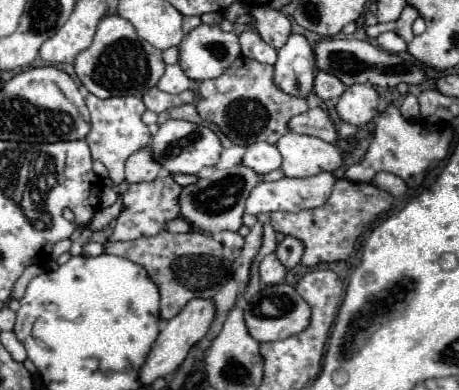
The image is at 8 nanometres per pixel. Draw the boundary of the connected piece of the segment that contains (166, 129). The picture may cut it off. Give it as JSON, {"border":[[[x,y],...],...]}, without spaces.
{"border":[[[167,120],[153,136],[151,154],[169,174],[199,174],[203,168],[215,166],[221,156],[221,142],[213,130],[187,120]]]}

